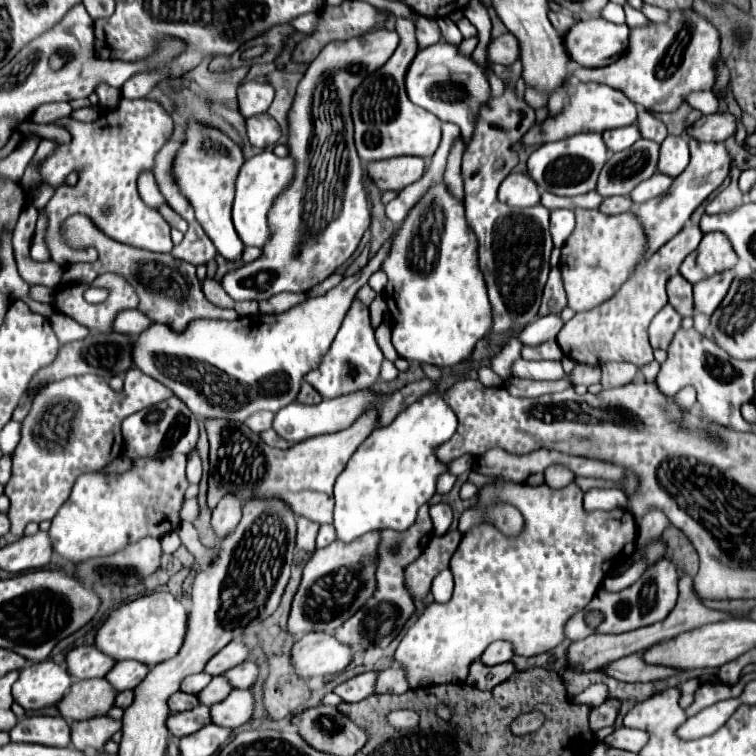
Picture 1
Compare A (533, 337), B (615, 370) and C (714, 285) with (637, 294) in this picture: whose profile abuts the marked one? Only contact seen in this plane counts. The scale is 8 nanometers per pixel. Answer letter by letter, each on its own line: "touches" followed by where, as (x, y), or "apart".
A: touches (560, 330)
B: touches (622, 361)
C: apart

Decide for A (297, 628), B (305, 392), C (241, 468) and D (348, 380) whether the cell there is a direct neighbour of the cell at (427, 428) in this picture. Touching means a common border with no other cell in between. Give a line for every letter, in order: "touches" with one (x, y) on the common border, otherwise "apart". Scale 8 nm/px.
A: touches (356, 536)
B: apart
C: touches (342, 471)
D: apart

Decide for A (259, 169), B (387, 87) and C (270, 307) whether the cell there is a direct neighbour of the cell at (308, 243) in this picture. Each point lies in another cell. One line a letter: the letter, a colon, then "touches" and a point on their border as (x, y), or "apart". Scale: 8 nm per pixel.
A: touches (275, 197)
B: touches (358, 88)
C: touches (282, 292)

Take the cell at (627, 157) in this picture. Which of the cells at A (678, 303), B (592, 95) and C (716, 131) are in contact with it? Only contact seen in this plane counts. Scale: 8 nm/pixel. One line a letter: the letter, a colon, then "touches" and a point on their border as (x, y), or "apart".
A: apart
B: apart
C: apart

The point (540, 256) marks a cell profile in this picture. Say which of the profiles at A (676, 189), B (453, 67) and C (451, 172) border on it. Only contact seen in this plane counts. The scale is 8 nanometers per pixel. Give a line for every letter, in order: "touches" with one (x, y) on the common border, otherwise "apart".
A: apart
B: touches (476, 118)
C: touches (460, 172)

